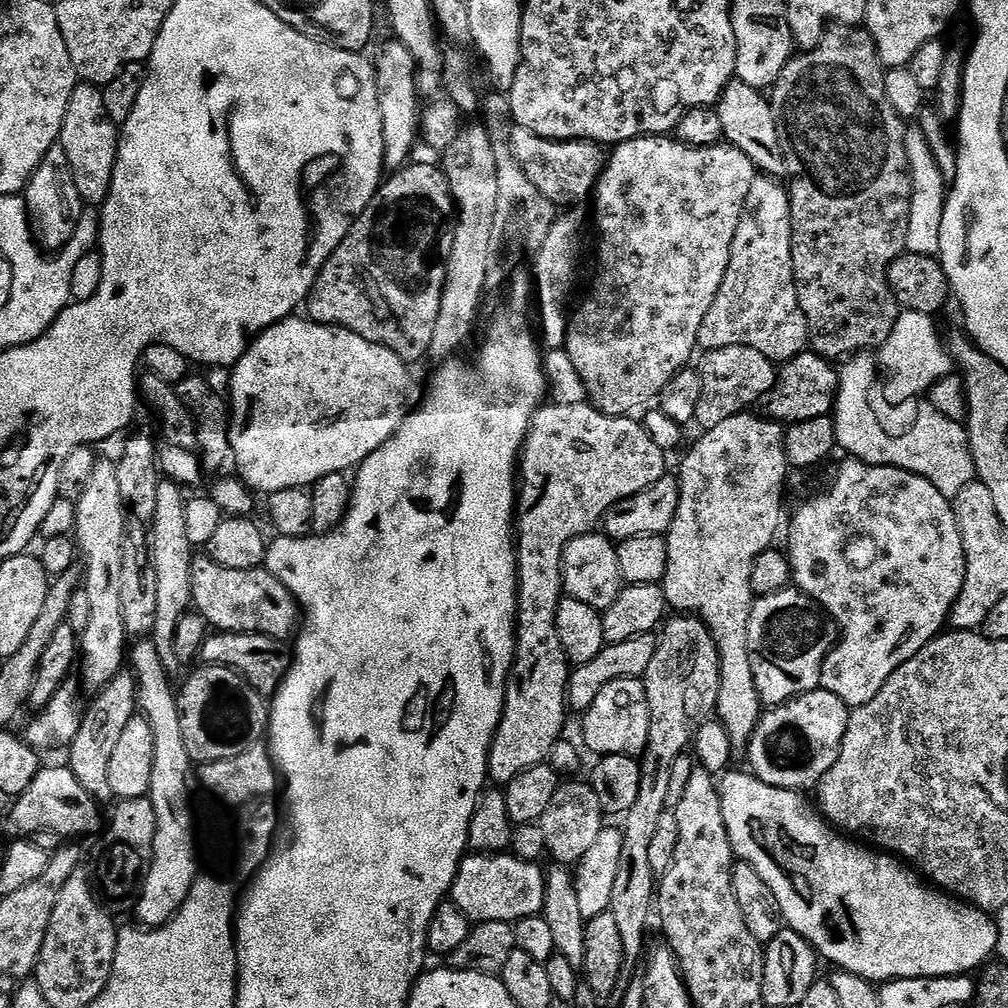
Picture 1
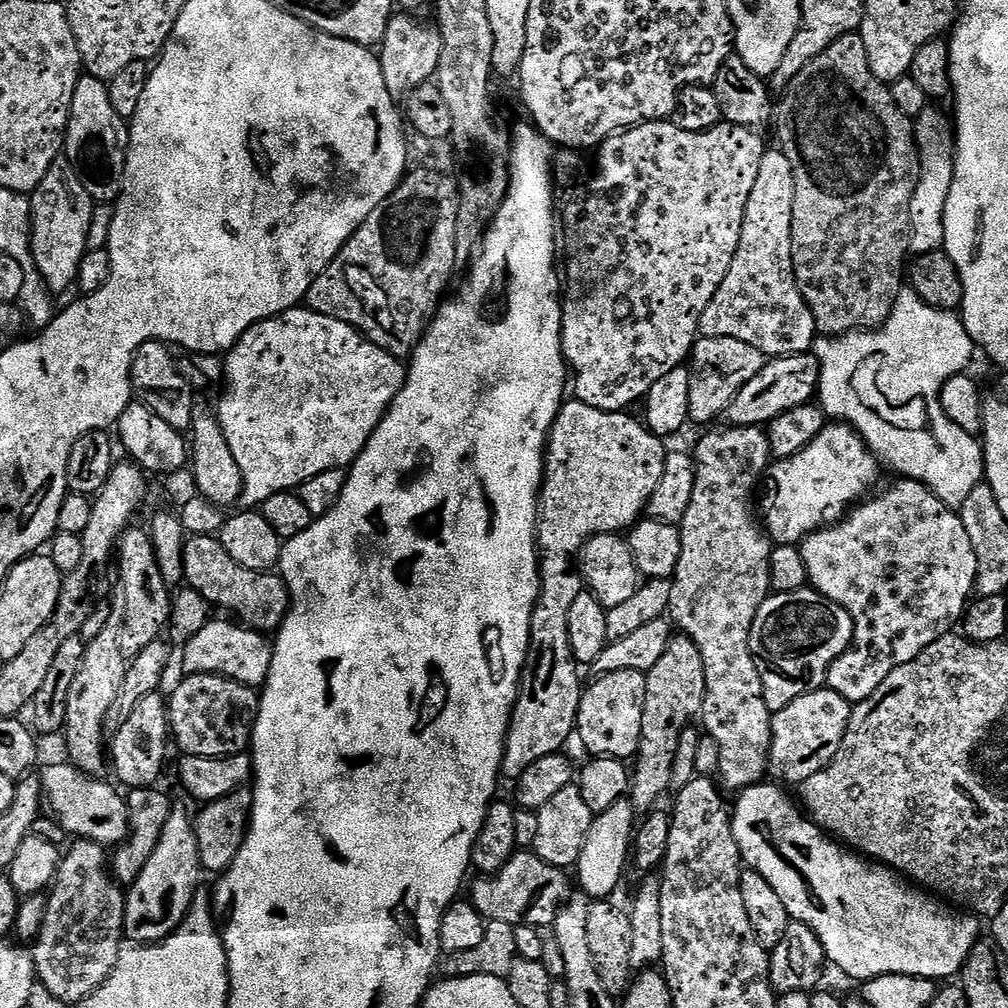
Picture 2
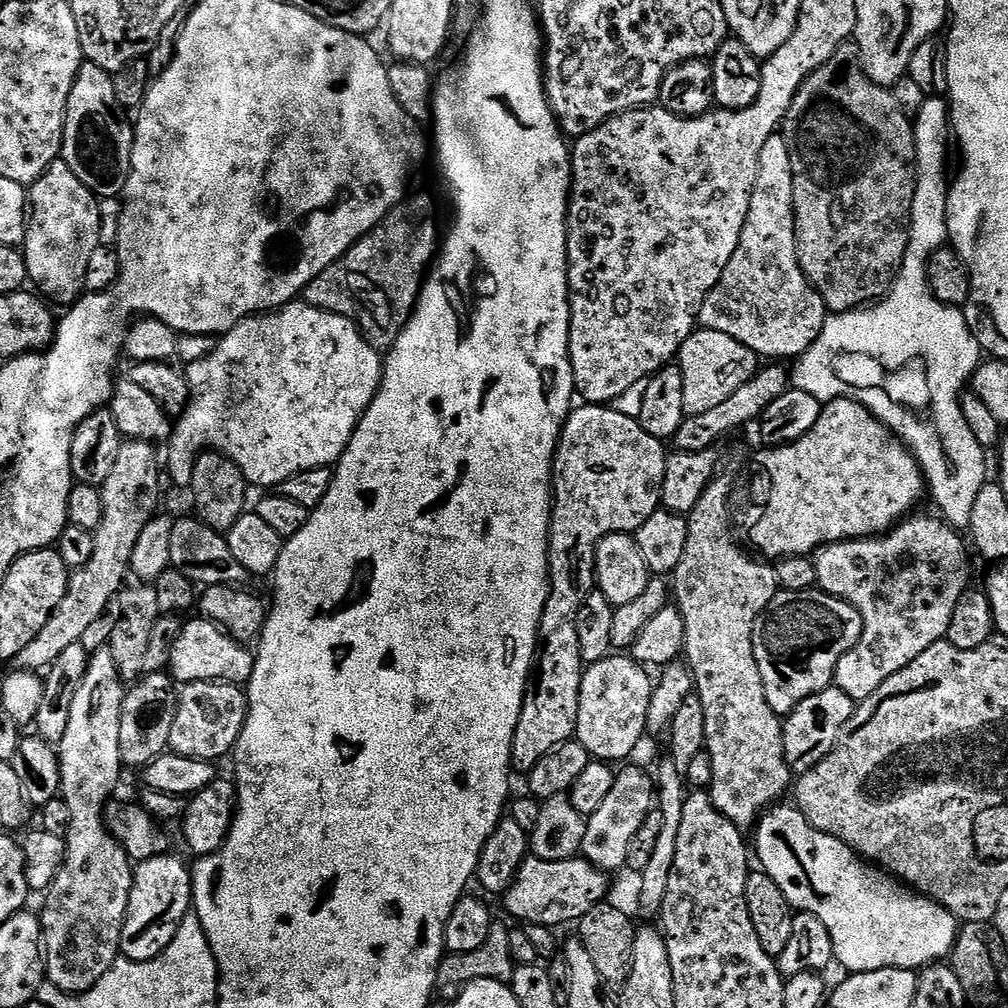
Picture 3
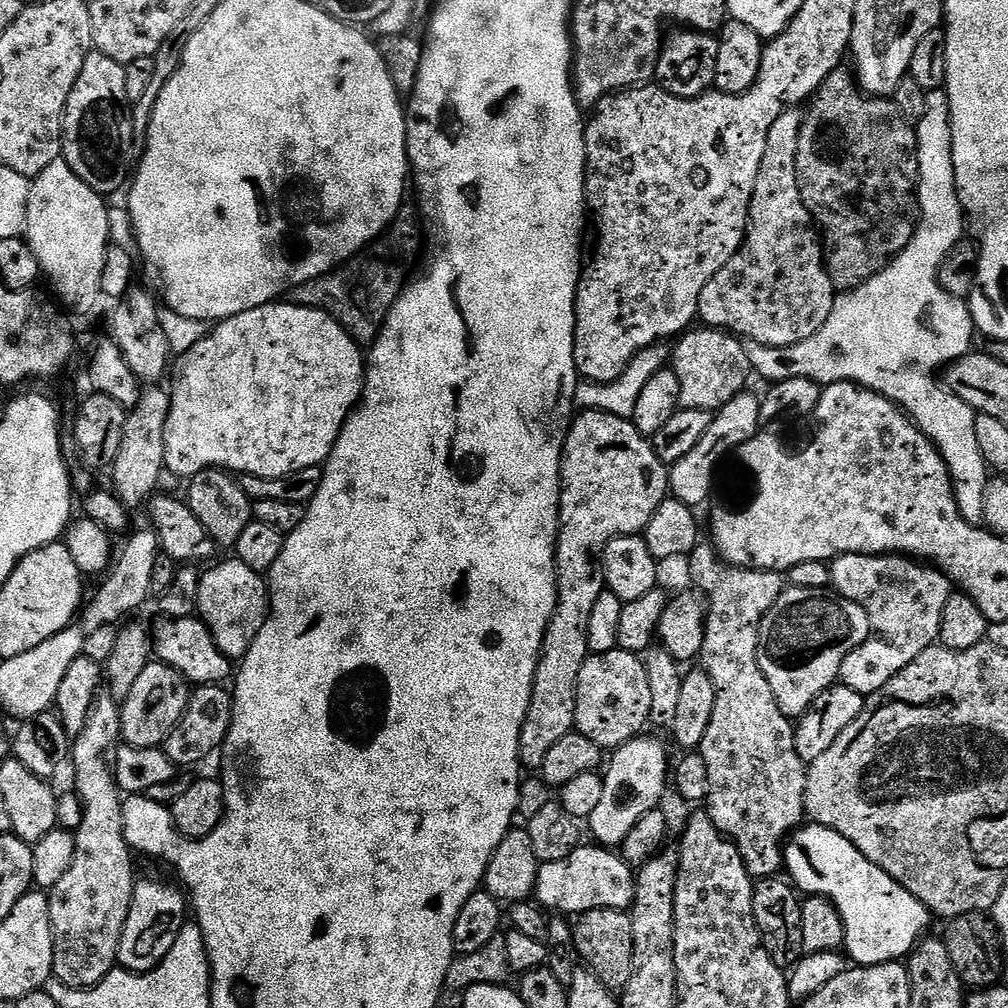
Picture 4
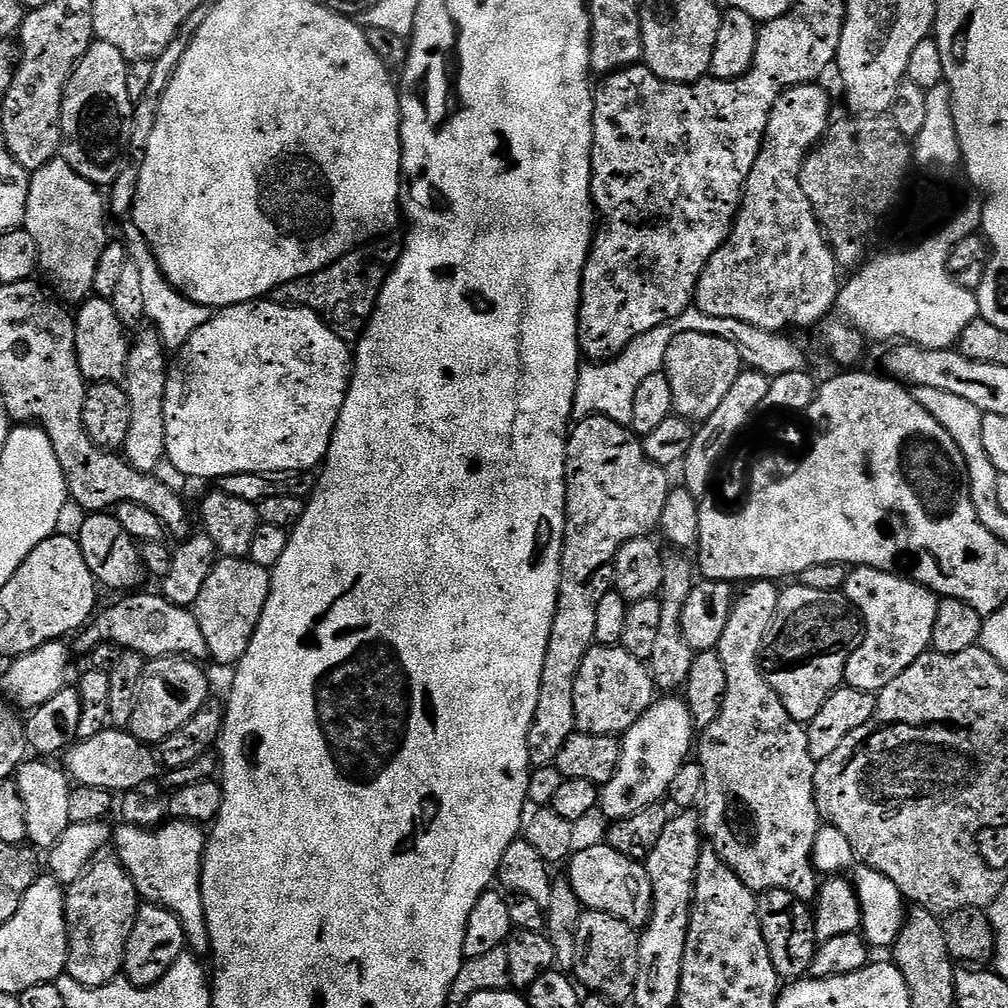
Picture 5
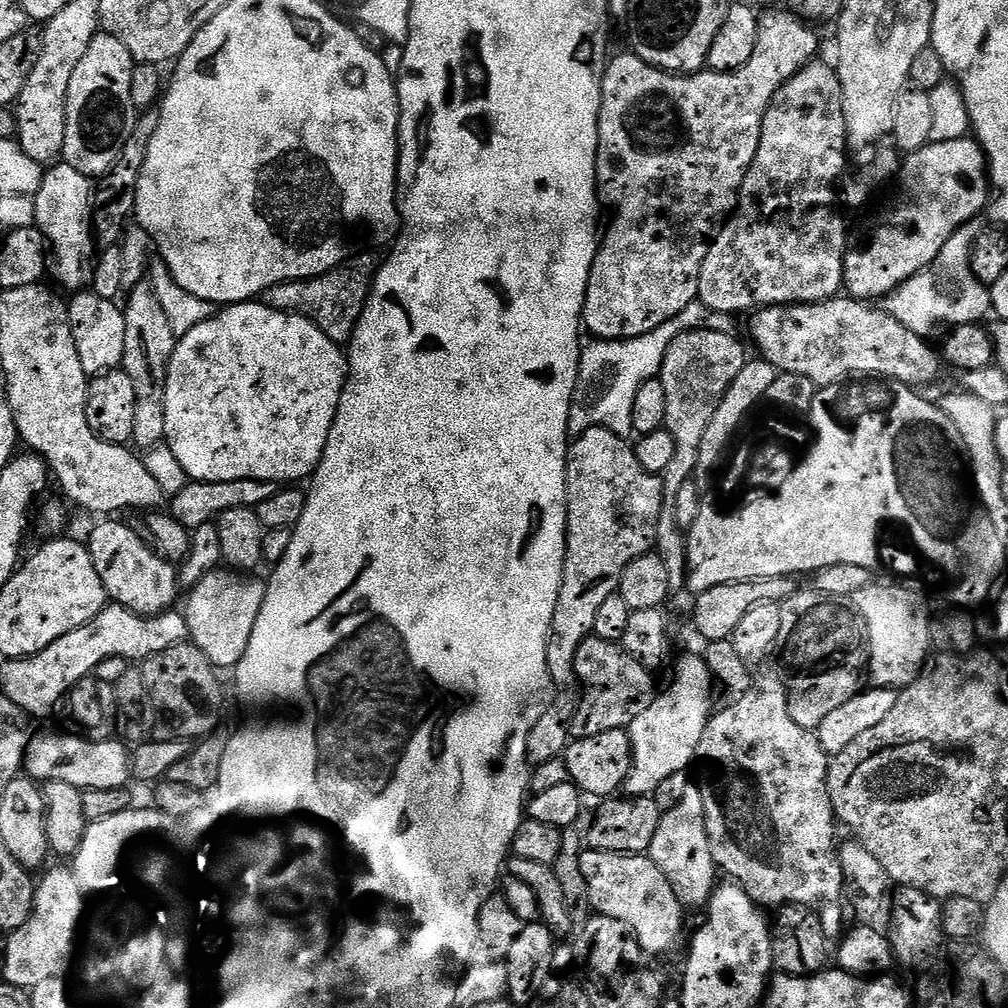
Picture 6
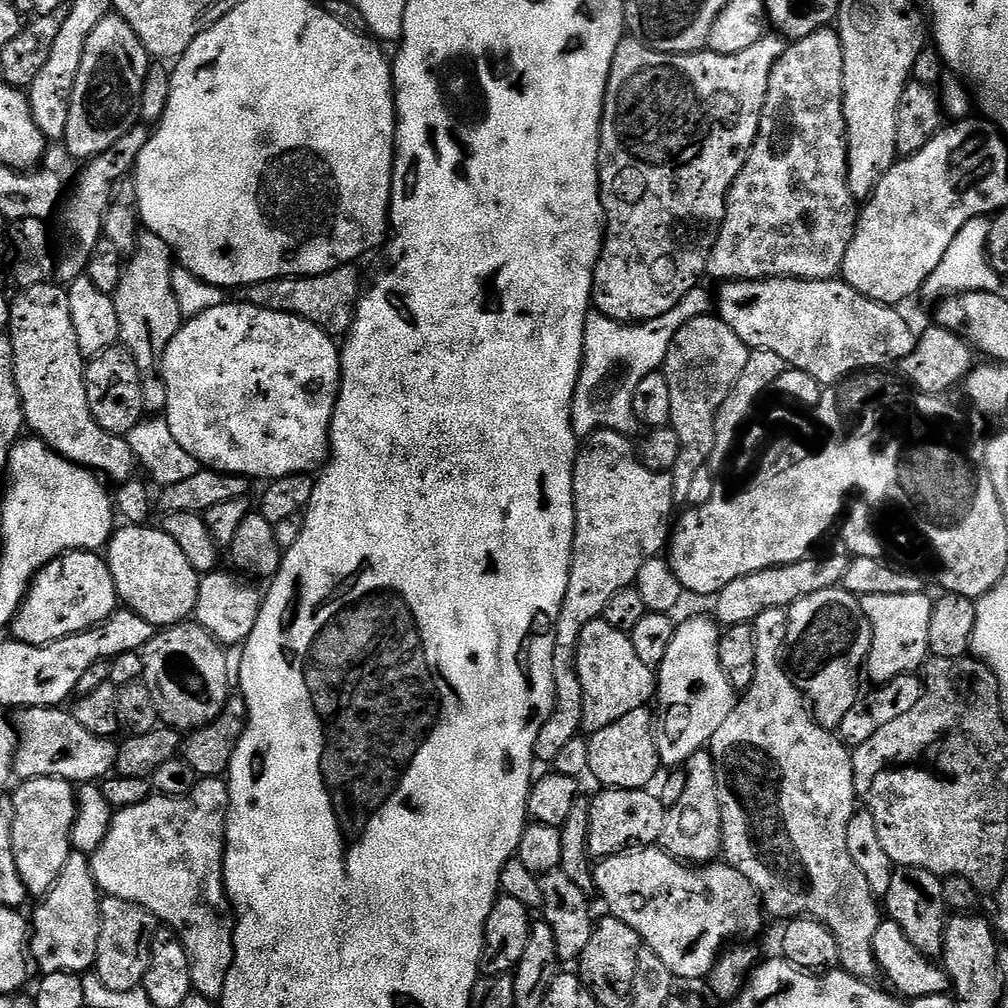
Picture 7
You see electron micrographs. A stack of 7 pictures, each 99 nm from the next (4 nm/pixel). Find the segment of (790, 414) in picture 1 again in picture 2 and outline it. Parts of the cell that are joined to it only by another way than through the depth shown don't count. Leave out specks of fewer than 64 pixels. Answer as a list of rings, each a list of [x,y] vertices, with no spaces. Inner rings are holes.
[[[803,352],[797,356],[772,358],[765,363],[762,370],[758,370],[758,374],[754,374],[754,378],[750,378],[750,382],[746,382],[746,386],[742,386],[742,390],[738,390],[738,394],[730,402],[727,410],[724,411],[723,419],[733,428],[768,426],[772,420],[778,418],[779,415],[785,414],[786,411],[794,410],[795,407],[800,407],[803,404],[812,404],[819,387],[820,363],[815,354]]]

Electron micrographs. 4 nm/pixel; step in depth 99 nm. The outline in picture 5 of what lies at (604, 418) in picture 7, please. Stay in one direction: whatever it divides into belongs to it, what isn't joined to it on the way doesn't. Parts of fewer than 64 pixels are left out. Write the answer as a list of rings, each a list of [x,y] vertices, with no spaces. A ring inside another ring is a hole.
[[[689,310],[681,314],[677,320],[671,320],[668,324],[658,326],[654,330],[650,330],[646,334],[634,338],[634,342],[630,342],[630,346],[626,346],[626,350],[619,352],[614,359],[603,362],[585,363],[578,374],[578,382],[574,390],[573,417],[577,421],[582,421],[587,416],[605,416],[619,424],[625,426],[631,425],[632,419],[634,418],[634,394],[637,392],[639,384],[646,378],[650,378],[650,374],[654,374],[663,369],[666,350],[670,350],[670,342],[674,342],[674,338],[678,338],[678,334],[686,334],[687,332],[714,334],[718,338],[726,338],[731,344],[736,344],[740,348],[743,359],[746,361],[749,369],[761,372],[769,378],[787,374],[791,371],[798,371],[803,369],[806,364],[804,363],[803,350],[788,337],[788,334],[767,332],[758,326],[754,326],[750,322],[740,322],[738,318],[714,318],[710,314],[699,310]]]

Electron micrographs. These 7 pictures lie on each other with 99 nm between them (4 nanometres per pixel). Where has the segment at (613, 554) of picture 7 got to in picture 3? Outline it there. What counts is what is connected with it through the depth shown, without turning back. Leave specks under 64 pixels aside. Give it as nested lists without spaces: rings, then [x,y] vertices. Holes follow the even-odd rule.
[[[585,403],[583,406],[573,407],[572,411],[568,413],[568,421],[564,423],[564,428],[560,431],[560,442],[556,445],[556,460],[552,463],[552,525],[548,531],[548,601],[540,619],[536,658],[532,666],[532,675],[528,678],[528,689],[524,691],[522,714],[518,718],[518,726],[514,730],[512,739],[512,766],[517,773],[527,774],[530,770],[534,770],[534,766],[538,766],[540,759],[546,758],[546,754],[550,754],[550,750],[554,750],[559,744],[564,744],[575,737],[576,723],[578,722],[578,694],[582,690],[582,678],[586,667],[582,658],[582,650],[578,650],[578,626],[576,623],[586,598],[596,588],[596,547],[600,545],[602,538],[615,532],[634,534],[642,526],[642,522],[646,522],[646,518],[650,518],[650,514],[661,511],[664,475],[668,461],[664,448],[665,445],[658,438],[654,438],[642,430],[637,417],[618,414],[615,406]]]

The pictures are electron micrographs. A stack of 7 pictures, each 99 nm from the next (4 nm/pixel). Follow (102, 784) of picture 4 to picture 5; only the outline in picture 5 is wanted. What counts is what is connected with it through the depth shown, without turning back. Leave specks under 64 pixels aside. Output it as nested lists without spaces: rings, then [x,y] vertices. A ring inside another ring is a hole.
[[[97,859],[73,884],[67,885],[66,892],[70,904],[77,908],[76,916],[68,916],[68,966],[67,971],[74,982],[82,982],[87,988],[97,988],[106,982],[117,979],[124,963],[126,946],[130,942],[130,934],[134,930],[136,913],[142,907],[142,897],[136,890],[136,883],[120,863],[119,859]]]

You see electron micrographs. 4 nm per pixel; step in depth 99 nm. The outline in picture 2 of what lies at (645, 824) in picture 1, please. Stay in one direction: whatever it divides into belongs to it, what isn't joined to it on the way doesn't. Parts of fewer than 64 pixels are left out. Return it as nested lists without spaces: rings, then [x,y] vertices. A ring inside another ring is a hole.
[[[673,635],[666,646],[666,654],[658,658],[658,662],[646,674],[646,706],[642,710],[642,734],[640,745],[634,757],[634,771],[630,776],[630,799],[637,813],[649,811],[672,787],[672,771],[674,770],[674,754],[678,754],[678,738],[682,738],[682,730],[693,723],[692,720],[704,711],[706,698],[706,666],[702,666],[702,654],[698,654],[698,646],[689,636]]]

